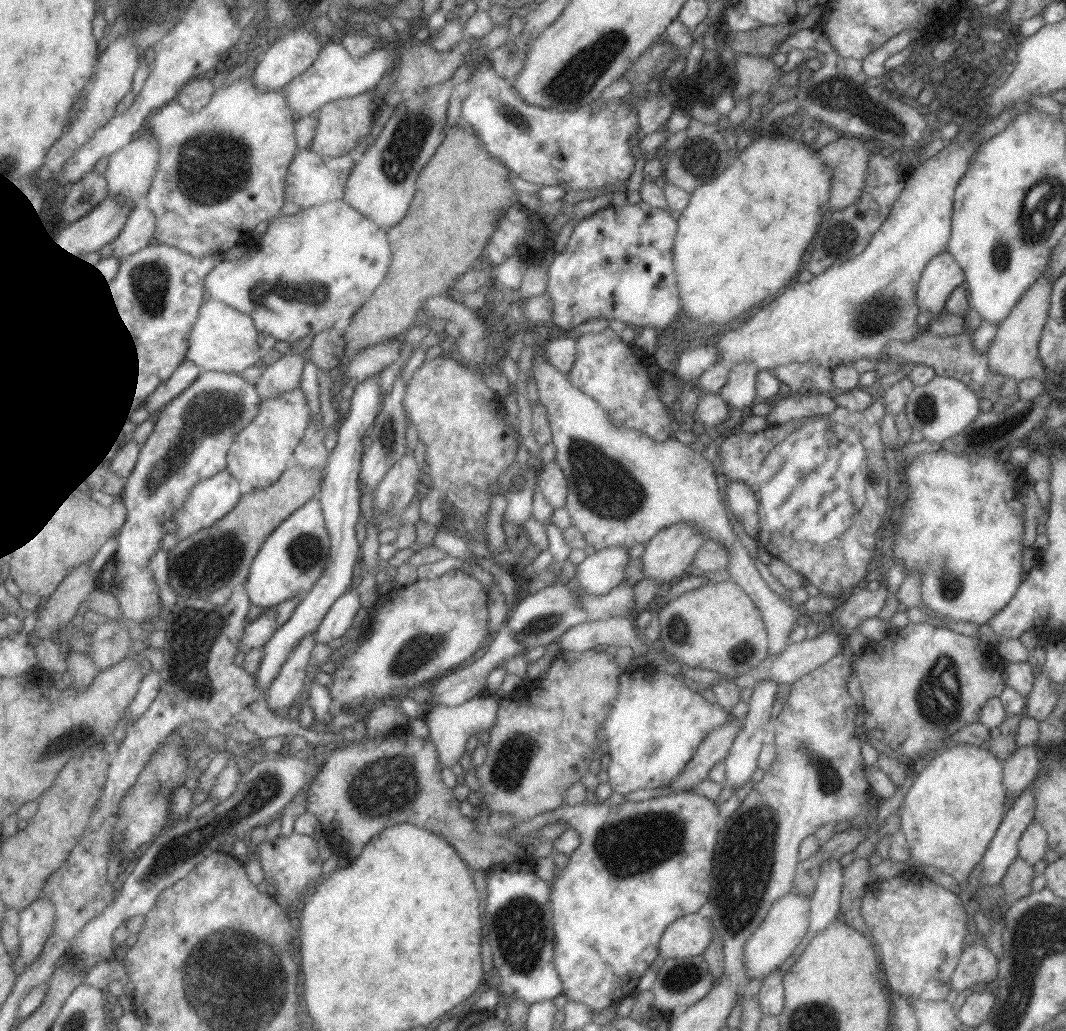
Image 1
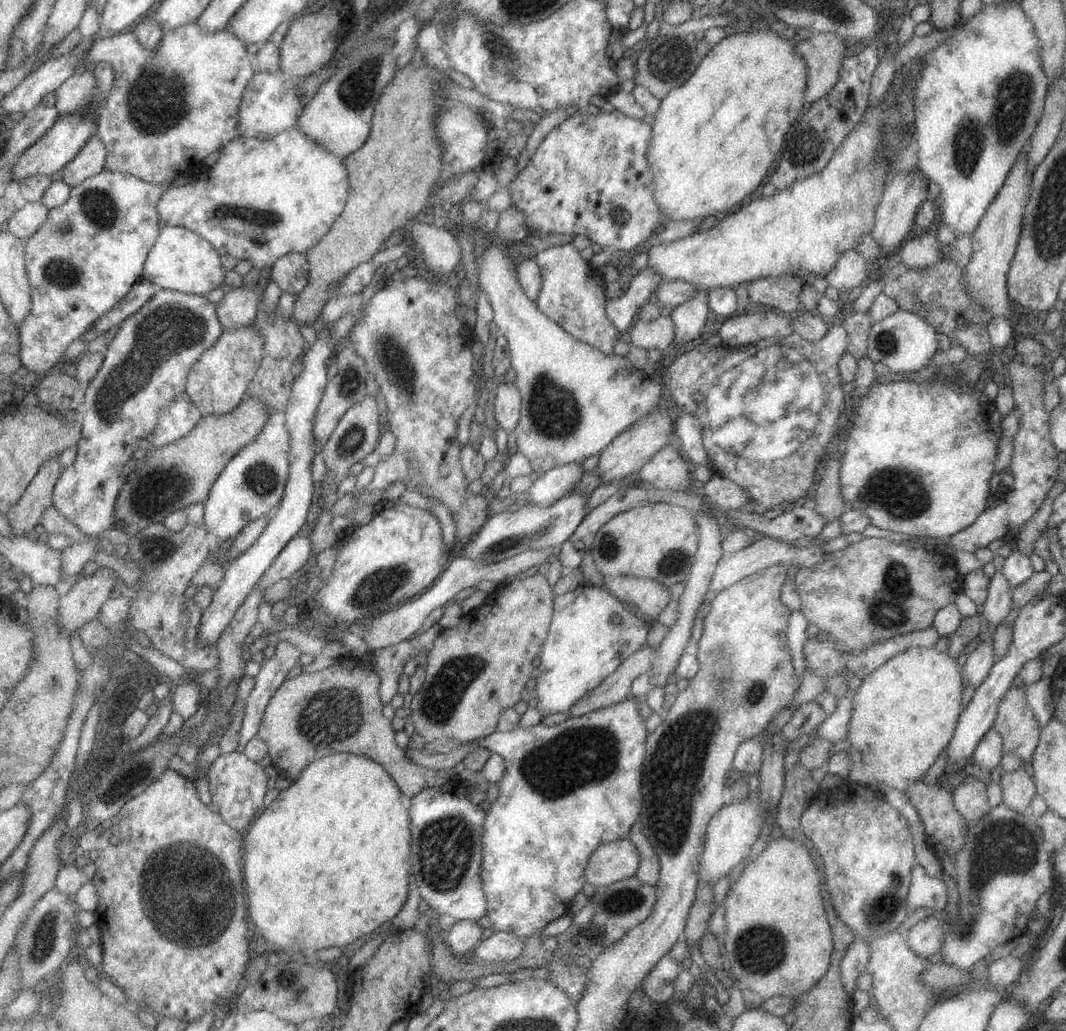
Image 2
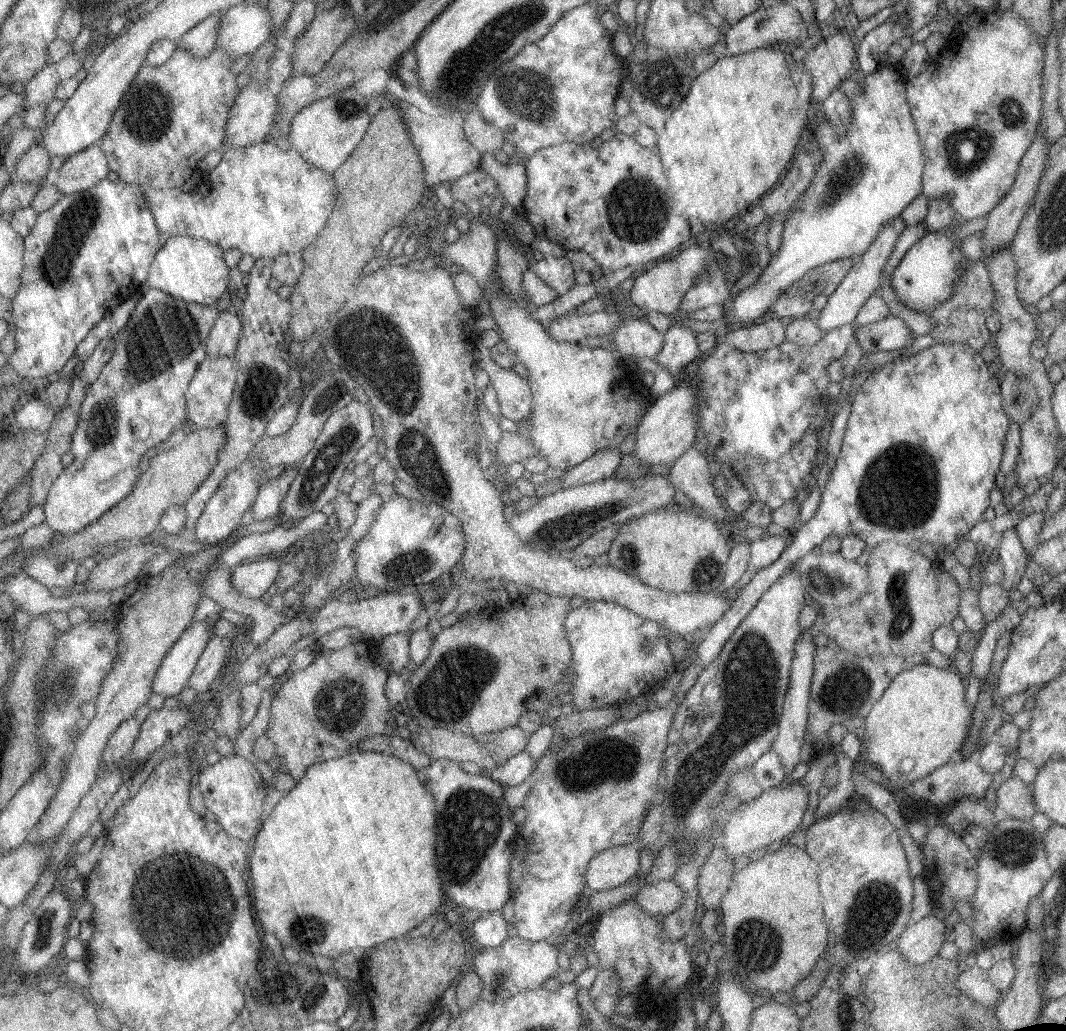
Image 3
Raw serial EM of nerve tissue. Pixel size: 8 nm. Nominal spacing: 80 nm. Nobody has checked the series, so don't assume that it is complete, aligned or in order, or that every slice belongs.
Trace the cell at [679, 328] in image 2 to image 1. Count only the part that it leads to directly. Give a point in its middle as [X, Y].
[739, 392]

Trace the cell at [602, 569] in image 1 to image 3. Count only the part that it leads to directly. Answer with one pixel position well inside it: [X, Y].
[603, 465]

